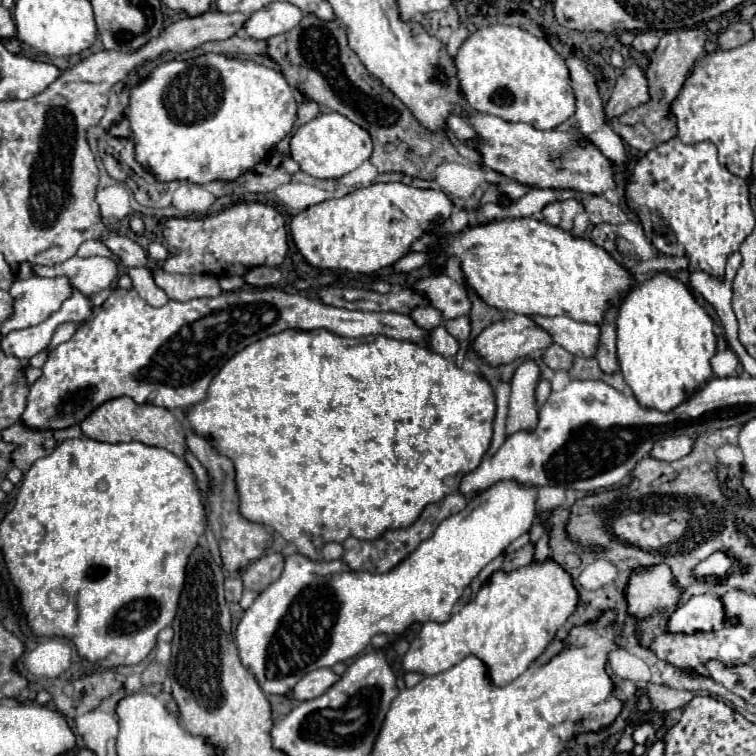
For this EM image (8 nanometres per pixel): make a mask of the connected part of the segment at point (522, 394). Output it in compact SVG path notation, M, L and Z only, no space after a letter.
M528 360L524 362L514 378L512 378L512 394L508 406L508 422L506 432L514 434L518 430L534 430L538 422L538 408L536 408L536 386L540 380L540 368Z

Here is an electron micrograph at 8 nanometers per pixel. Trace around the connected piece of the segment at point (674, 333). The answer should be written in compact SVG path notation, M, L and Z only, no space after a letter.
M658 272L646 282L634 286L618 306L616 316L616 348L618 364L626 384L632 388L636 400L644 408L654 408L668 412L682 404L688 394L702 388L714 374L710 368L710 358L716 354L716 338L712 332L712 318L708 312L694 300L690 290L676 278Z

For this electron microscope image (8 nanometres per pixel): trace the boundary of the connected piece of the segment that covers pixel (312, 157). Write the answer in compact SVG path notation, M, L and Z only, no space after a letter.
M338 112L318 114L296 130L290 140L290 158L298 162L300 170L312 178L340 178L356 170L372 154L372 138L358 124L350 122Z

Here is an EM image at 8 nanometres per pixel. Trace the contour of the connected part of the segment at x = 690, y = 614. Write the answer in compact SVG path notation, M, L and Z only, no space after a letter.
M710 592L692 596L680 608L676 608L668 620L668 630L694 634L698 630L718 630L730 624L736 624L736 620L728 620L724 616L720 596Z

